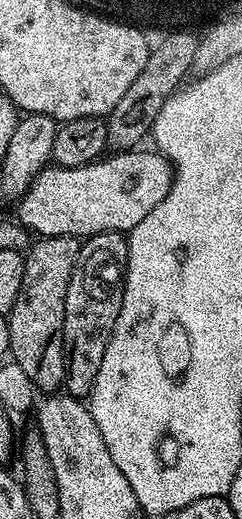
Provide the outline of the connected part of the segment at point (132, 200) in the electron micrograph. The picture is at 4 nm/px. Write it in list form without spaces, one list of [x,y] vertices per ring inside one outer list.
[[[116,151],[113,157],[105,156],[103,159],[93,161],[90,165],[79,165],[73,169],[45,168],[43,173],[36,176],[28,192],[19,198],[18,220],[20,224],[33,234],[40,233],[36,235],[41,238],[87,239],[93,233],[132,230],[135,225],[142,223],[142,219],[146,219],[146,215],[150,215],[150,211],[154,211],[154,207],[158,207],[158,203],[162,203],[162,199],[166,199],[174,180],[174,169],[167,157],[156,151],[153,153],[136,152],[140,151]]]

